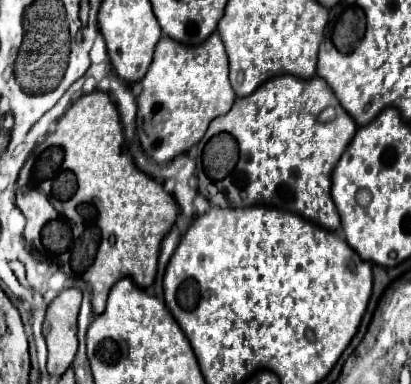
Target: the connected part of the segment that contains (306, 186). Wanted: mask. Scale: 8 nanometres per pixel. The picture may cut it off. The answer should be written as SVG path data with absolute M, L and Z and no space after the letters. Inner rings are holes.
M292 74L274 76L268 82L264 82L258 90L254 90L250 96L236 98L230 112L214 118L208 130L216 132L228 130L230 134L236 134L236 140L240 142L240 162L236 164L236 170L228 178L216 182L218 194L210 196L212 204L220 208L244 208L254 204L274 206L300 214L318 226L326 226L328 230L340 228L340 216L330 198L330 174L336 162L340 160L342 152L346 150L348 142L352 140L356 132L356 122L340 106L332 88L328 88L328 84L320 76L312 78L296 78ZM326 106L336 108L336 118L330 122L320 122L318 116Z

